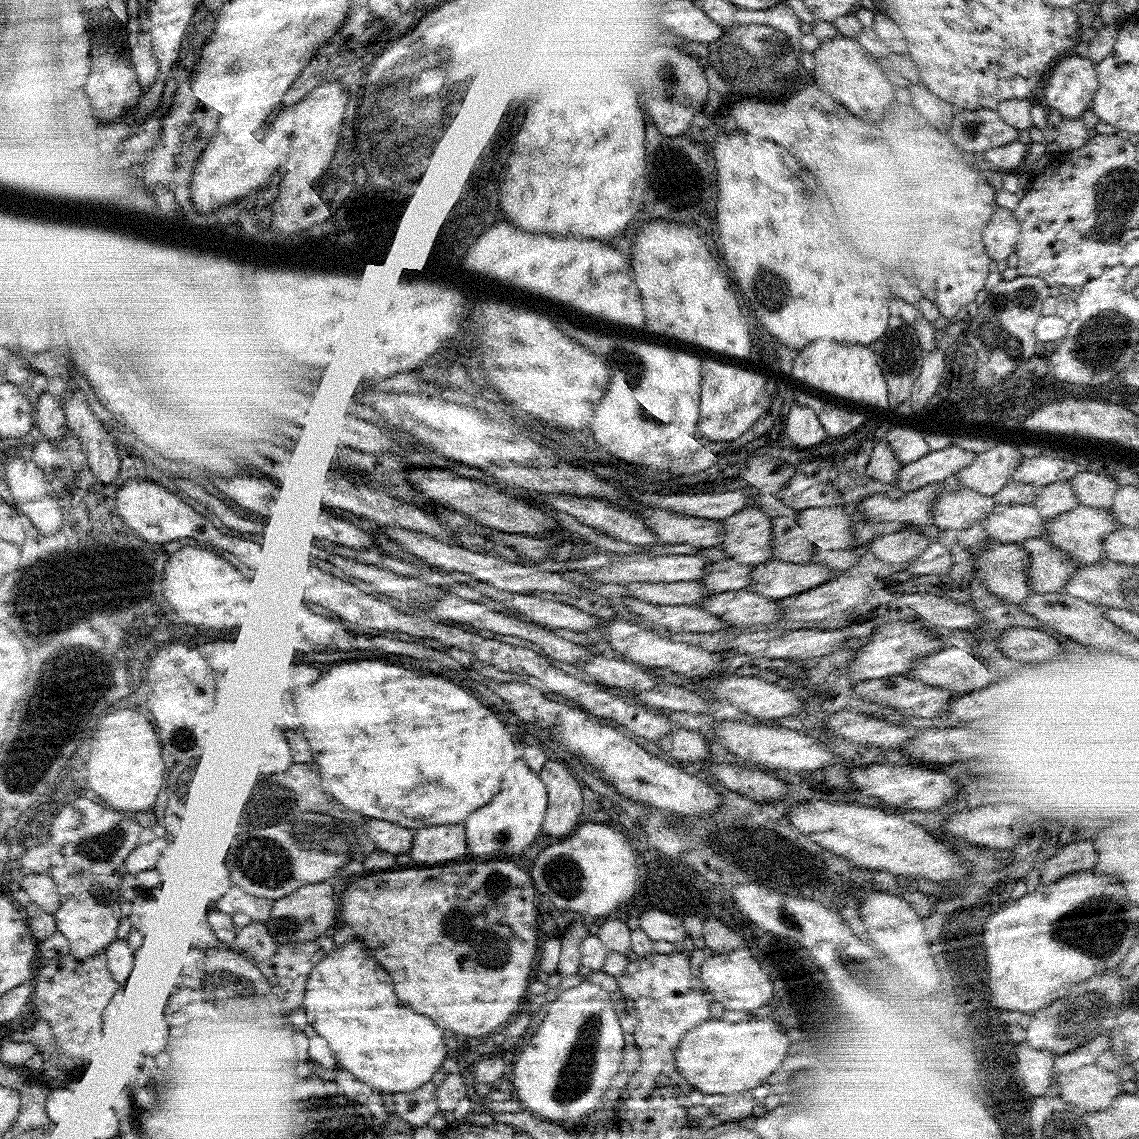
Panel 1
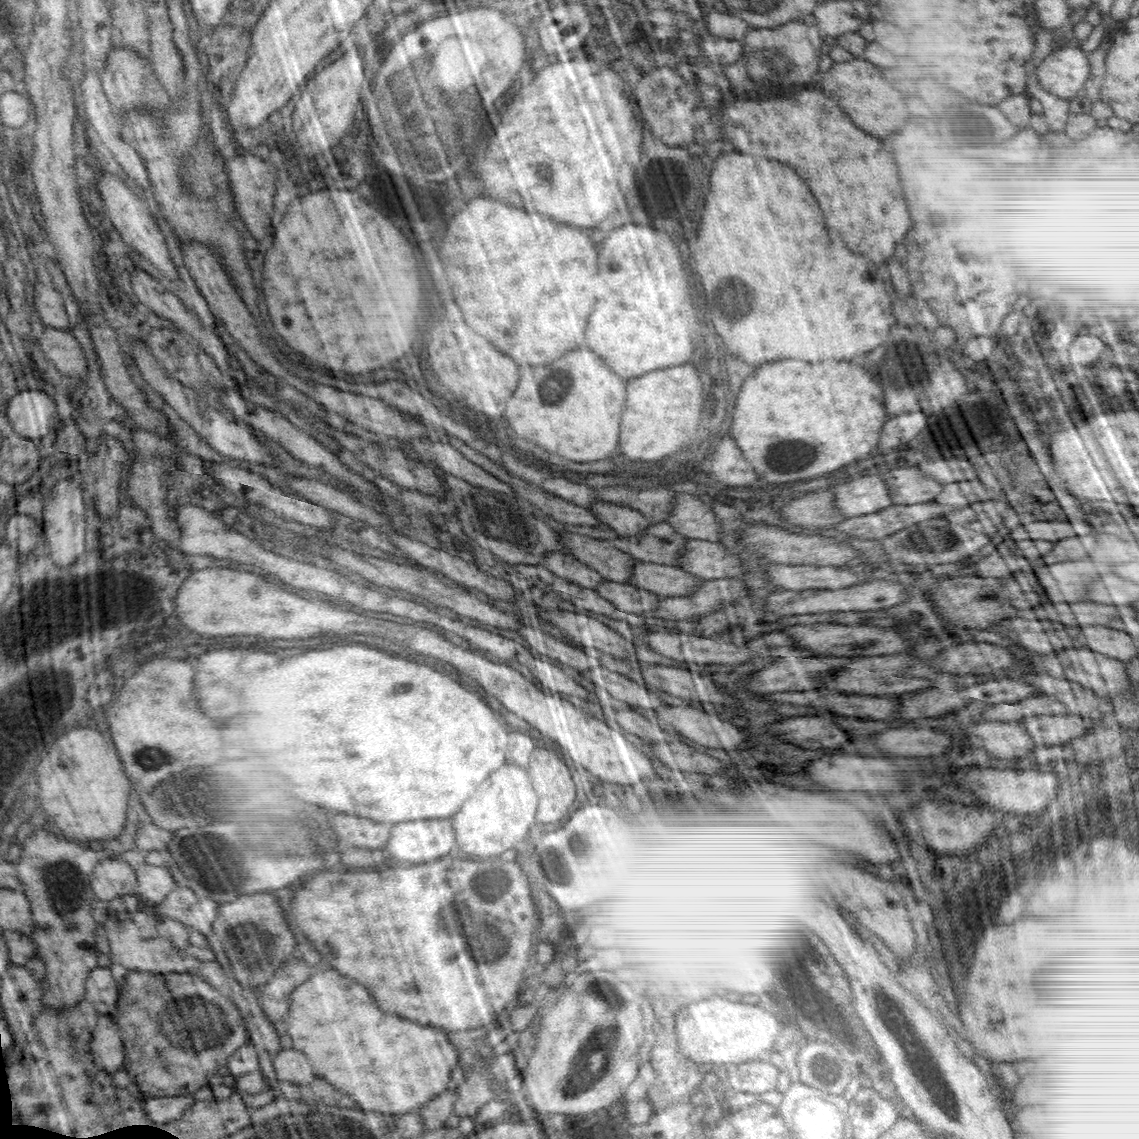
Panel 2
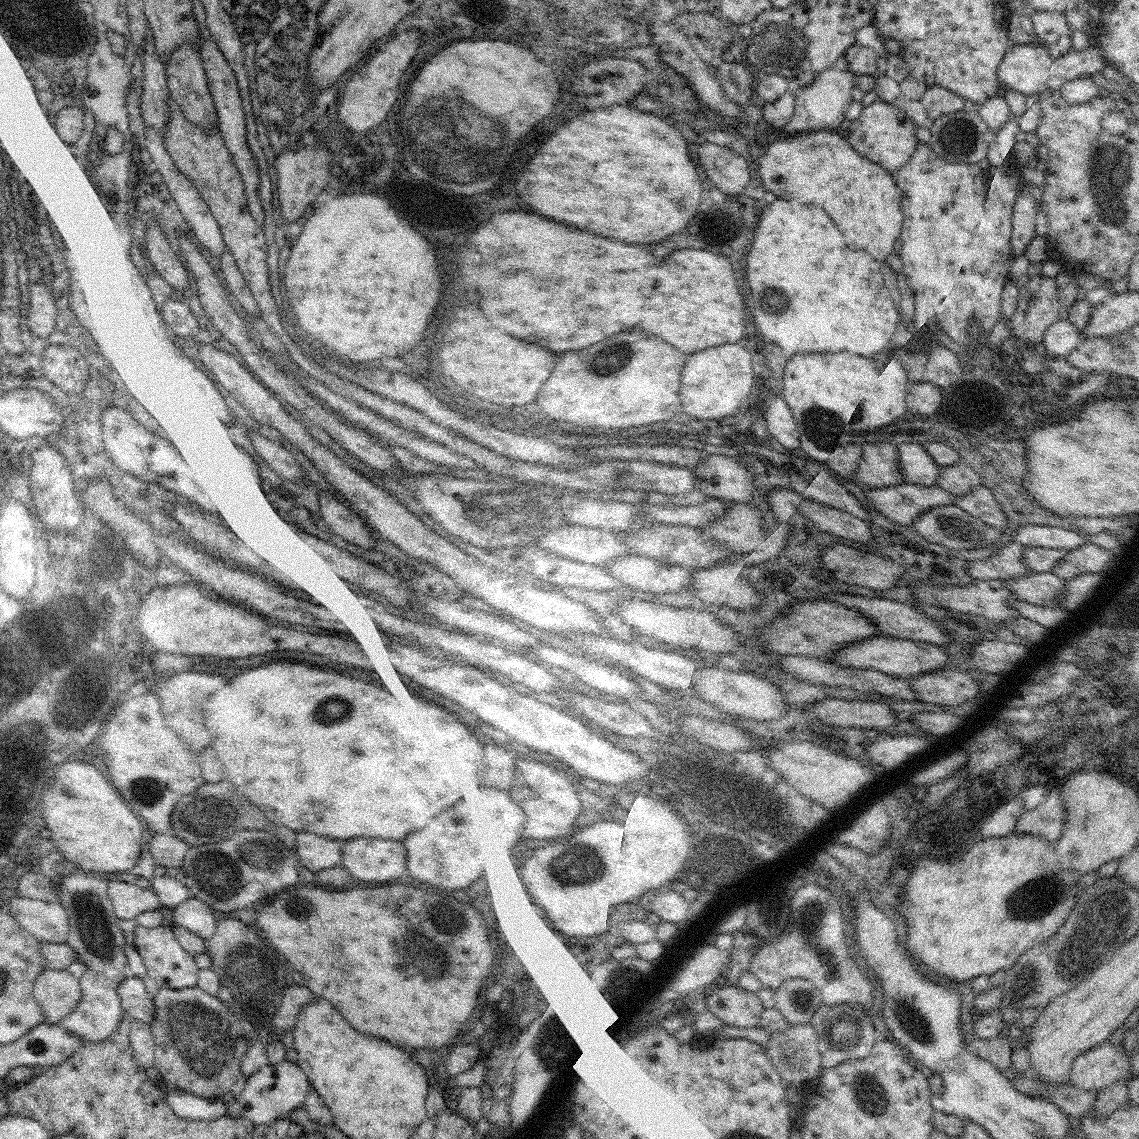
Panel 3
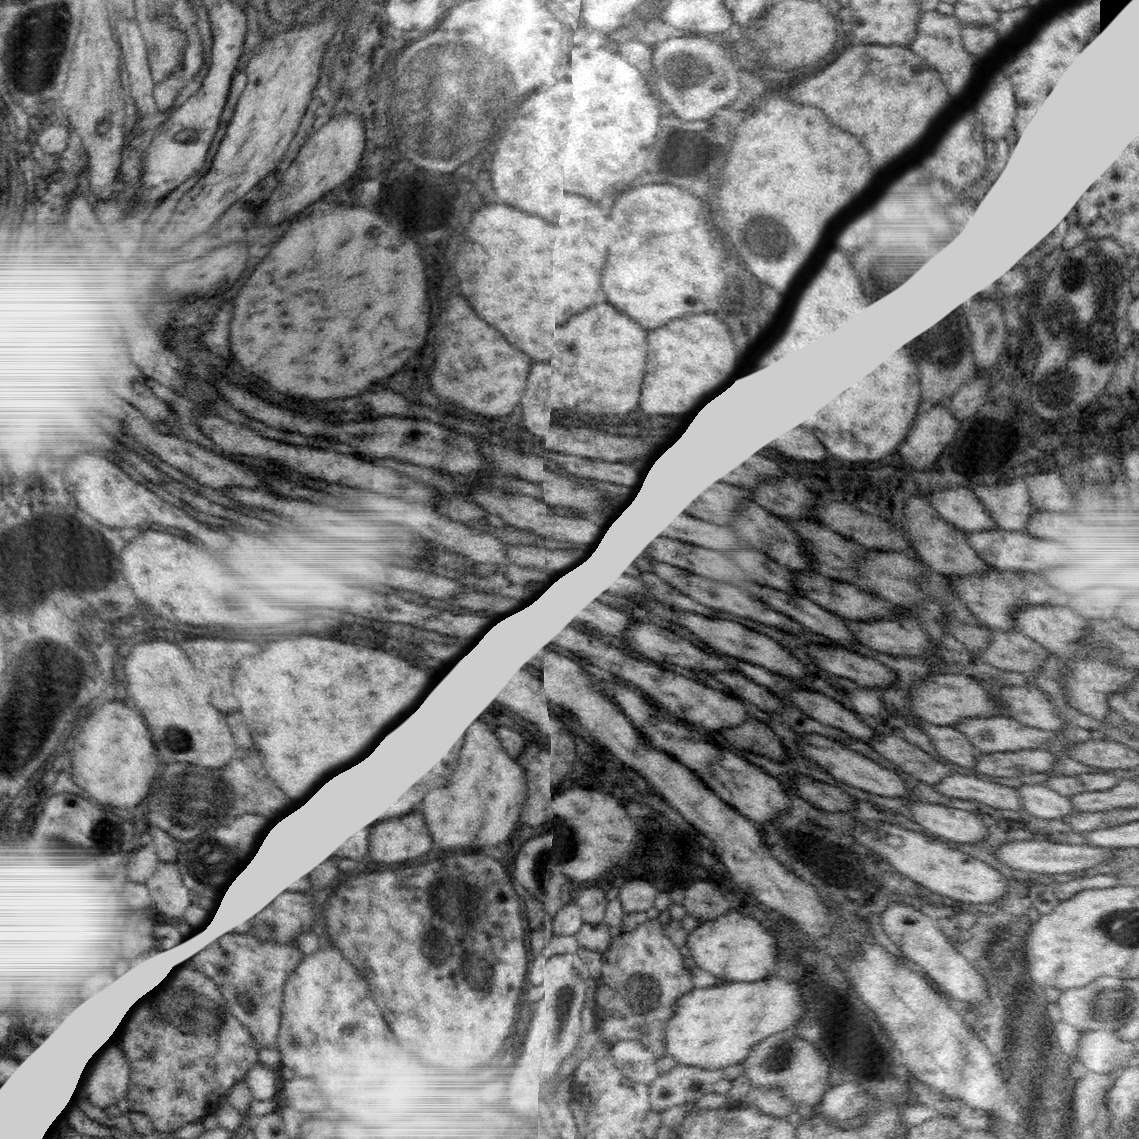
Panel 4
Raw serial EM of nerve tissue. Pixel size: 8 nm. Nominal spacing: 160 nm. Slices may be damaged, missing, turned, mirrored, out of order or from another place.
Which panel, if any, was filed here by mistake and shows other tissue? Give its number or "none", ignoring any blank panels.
none

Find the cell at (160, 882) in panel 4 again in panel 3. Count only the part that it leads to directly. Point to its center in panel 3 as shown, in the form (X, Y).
(171, 892)

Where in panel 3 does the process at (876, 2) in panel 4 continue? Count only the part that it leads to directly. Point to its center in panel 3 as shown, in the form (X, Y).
(883, 134)

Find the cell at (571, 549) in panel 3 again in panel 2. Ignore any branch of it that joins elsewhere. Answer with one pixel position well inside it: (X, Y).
(566, 566)

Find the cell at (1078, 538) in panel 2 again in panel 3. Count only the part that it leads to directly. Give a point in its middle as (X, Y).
(1086, 561)

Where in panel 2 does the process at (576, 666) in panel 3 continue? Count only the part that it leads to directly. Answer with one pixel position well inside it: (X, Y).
(621, 689)

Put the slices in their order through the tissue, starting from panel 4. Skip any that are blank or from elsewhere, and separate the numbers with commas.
4, 1, 2, 3

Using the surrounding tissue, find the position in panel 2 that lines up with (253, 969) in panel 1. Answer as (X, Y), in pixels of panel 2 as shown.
(215, 984)

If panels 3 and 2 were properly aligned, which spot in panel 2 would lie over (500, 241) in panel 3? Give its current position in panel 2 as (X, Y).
(471, 229)

